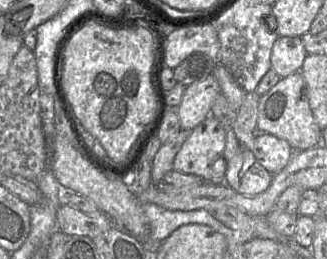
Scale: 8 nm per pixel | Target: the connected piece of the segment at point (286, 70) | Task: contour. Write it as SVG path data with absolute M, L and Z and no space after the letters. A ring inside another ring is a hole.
M279 36L271 51L271 68L285 78L301 71L304 59L307 56L301 37Z

